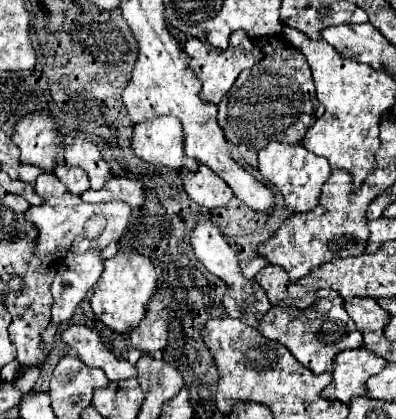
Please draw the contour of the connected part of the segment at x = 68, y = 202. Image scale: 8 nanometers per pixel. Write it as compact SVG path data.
M40 174L34 186L40 190L44 204L30 206L26 210L26 220L38 228L34 250L38 256L64 258L66 252L82 254L88 250L104 250L110 242L116 242L128 226L130 206L124 202L86 204L80 200L80 196L72 196L54 174Z

